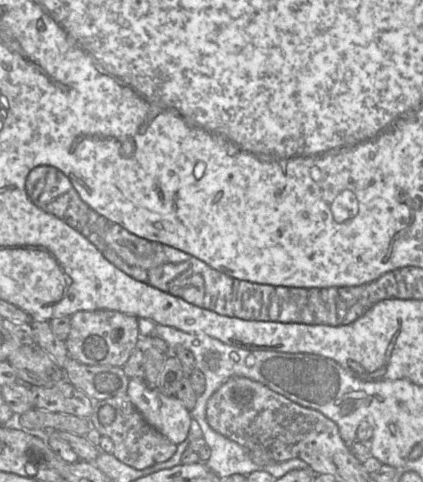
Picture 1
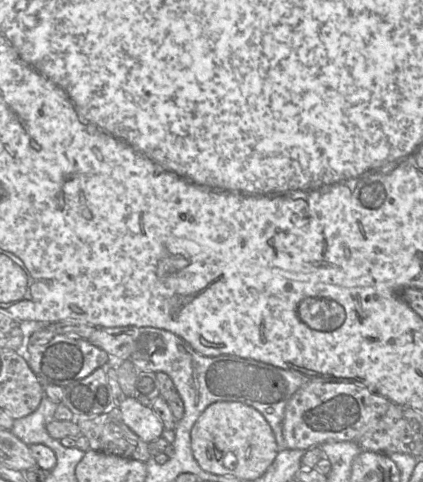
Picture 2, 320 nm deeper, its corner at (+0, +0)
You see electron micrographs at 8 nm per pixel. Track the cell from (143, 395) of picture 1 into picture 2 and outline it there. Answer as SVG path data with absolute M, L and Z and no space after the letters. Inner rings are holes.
M124 397L118 406L125 424L144 442L150 443L161 437L164 426L151 407L133 397Z

